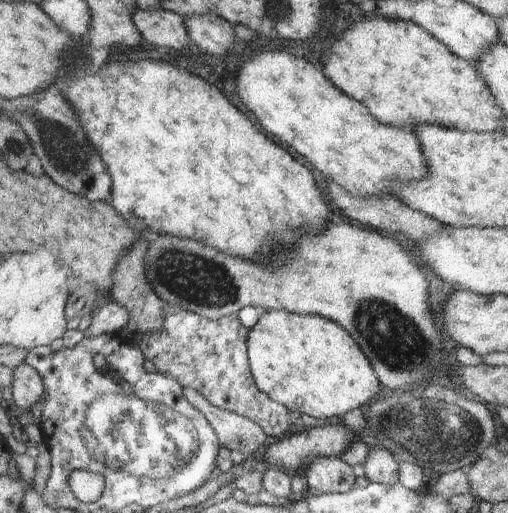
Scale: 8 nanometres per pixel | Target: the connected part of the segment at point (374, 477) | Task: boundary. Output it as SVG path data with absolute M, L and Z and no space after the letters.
M379 446L365 449L364 475L372 483L393 485L399 482L399 462L388 449Z

